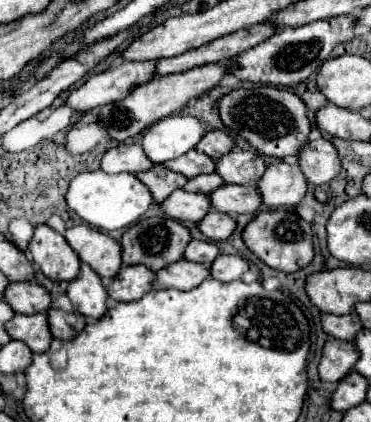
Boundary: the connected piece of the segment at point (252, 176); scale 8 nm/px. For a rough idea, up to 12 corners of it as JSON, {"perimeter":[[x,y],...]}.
{"perimeter":[[234,148],[216,160],[226,184],[252,186],[266,164],[254,150]]}

